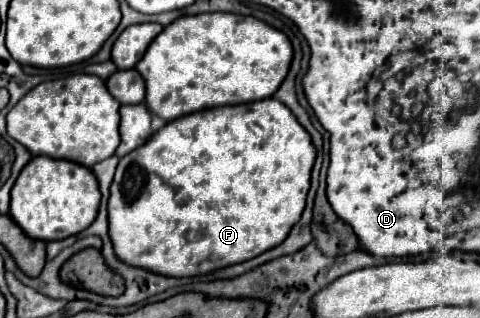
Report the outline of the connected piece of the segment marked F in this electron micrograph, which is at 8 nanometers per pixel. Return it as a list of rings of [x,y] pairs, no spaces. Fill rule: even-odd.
[[[265,98],[265,100],[237,104],[237,106],[219,106],[213,110],[195,112],[195,114],[177,118],[173,122],[167,122],[159,132],[153,134],[153,138],[149,138],[149,142],[145,142],[145,146],[139,146],[137,150],[125,154],[119,160],[115,178],[111,182],[111,196],[107,202],[109,238],[113,238],[113,250],[117,250],[117,258],[121,258],[121,262],[129,262],[129,266],[141,266],[143,270],[153,270],[153,274],[173,276],[173,278],[209,274],[219,268],[251,260],[271,250],[273,246],[281,244],[287,238],[293,224],[301,218],[301,212],[305,208],[307,190],[309,190],[313,162],[315,162],[315,148],[311,144],[311,136],[297,122],[293,112],[275,98]]]

